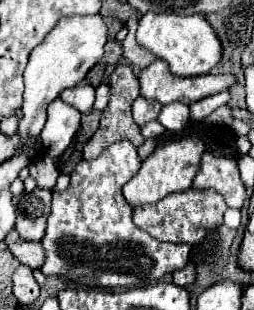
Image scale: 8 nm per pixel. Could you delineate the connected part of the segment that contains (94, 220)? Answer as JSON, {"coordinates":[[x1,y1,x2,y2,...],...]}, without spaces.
{"coordinates":[[117,141,107,147,93,161,79,161,69,175,69,187,65,191,53,193,53,207,47,219,45,237,41,239,45,249,45,261,39,267,45,275,67,277,79,285,87,287,143,287,159,281,165,273,173,273,191,261,191,245,183,243,159,243,155,237,147,235,133,223,133,207,125,201,121,189,139,171,141,159,137,147,127,141]]}

